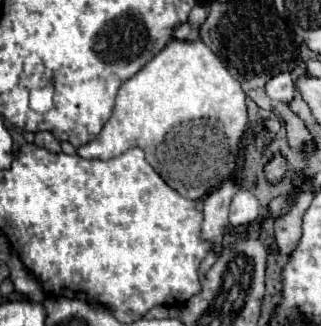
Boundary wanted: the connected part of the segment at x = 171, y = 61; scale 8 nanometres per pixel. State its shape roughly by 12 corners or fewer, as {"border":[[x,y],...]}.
{"border":[[172,39],[122,85],[84,159],[144,149],[200,199],[236,169],[238,81]]}

